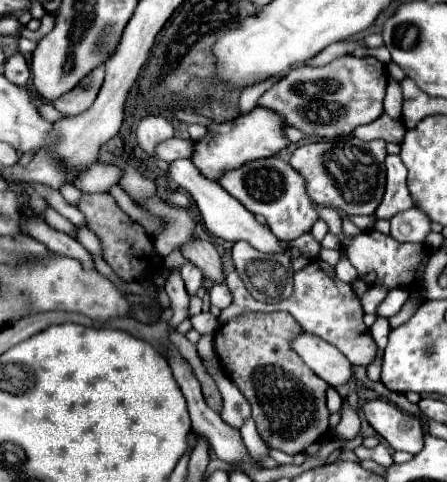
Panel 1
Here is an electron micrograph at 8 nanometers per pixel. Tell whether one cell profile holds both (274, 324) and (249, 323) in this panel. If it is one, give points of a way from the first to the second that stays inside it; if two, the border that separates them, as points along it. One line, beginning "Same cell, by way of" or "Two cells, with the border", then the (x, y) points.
Same cell, by way of (268, 322)

